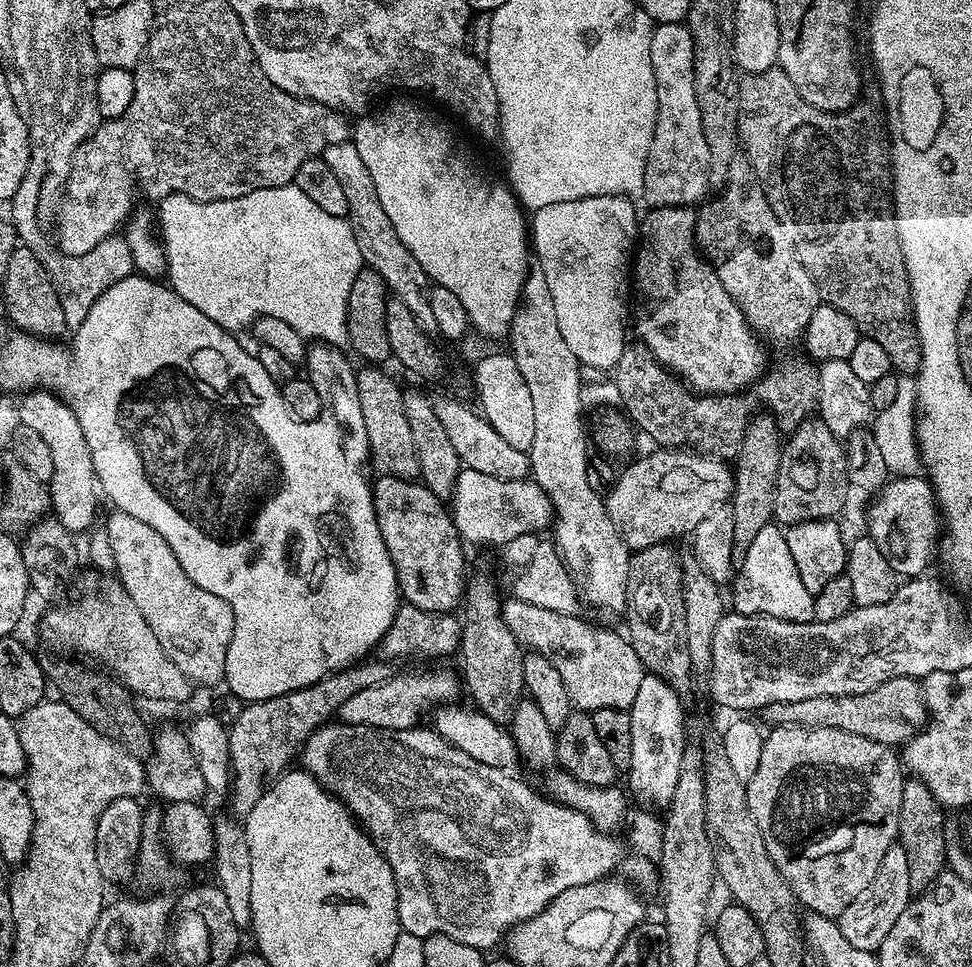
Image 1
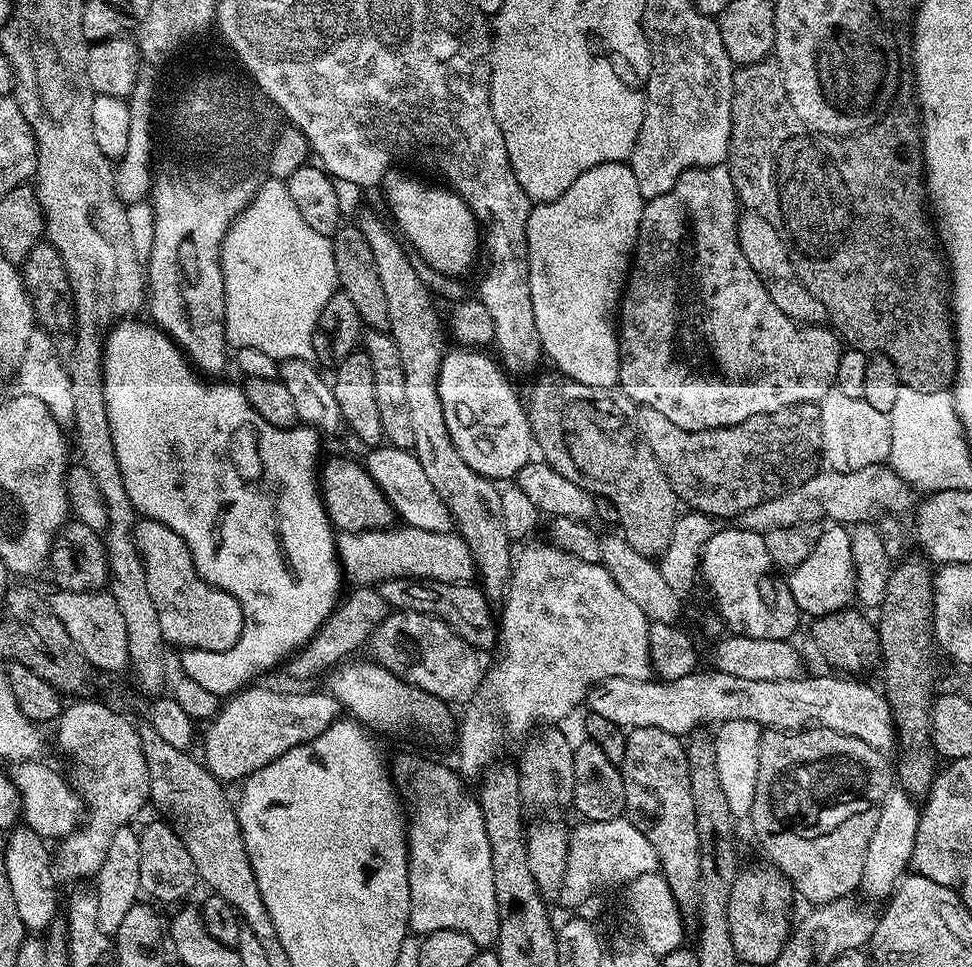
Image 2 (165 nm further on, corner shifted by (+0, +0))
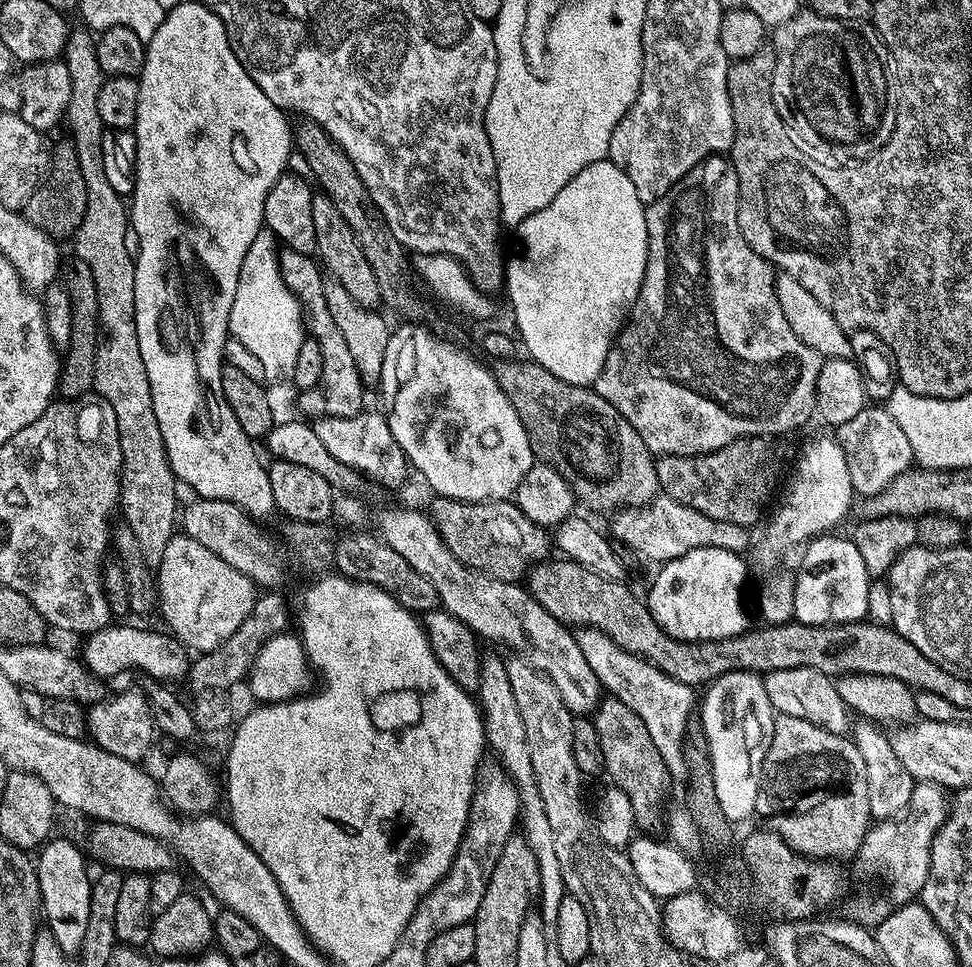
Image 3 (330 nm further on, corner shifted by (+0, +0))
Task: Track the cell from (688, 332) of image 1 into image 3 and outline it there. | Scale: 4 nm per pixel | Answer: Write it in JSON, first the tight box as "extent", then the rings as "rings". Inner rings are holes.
{"extent":[594,154,822,457],"rings":[[[724,154],[707,156],[702,162],[698,162],[698,166],[687,172],[669,192],[662,194],[662,198],[645,207],[648,235],[646,274],[642,278],[640,293],[632,311],[629,312],[624,327],[616,336],[612,349],[606,354],[606,362],[598,374],[594,391],[602,398],[606,398],[606,402],[610,402],[610,406],[614,406],[614,410],[618,410],[618,414],[622,414],[622,418],[626,418],[626,422],[630,422],[630,426],[638,430],[642,442],[646,442],[653,457],[706,454],[747,436],[776,438],[779,432],[802,427],[816,412],[816,387],[822,358],[813,348],[806,346],[806,342],[802,342],[802,338],[798,338],[794,330],[790,330],[790,322],[786,322],[786,314],[782,314],[782,305],[778,302],[777,273],[773,265],[762,259],[746,242],[738,222],[739,212],[738,174],[731,159]]]}

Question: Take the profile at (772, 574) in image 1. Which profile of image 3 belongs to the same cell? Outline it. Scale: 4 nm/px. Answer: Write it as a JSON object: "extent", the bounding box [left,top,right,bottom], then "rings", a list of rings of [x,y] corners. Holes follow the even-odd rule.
{"extent":[646,546,750,642],"rings":[[[714,546],[695,548],[678,558],[663,561],[659,568],[660,573],[652,580],[652,589],[646,593],[646,601],[654,621],[670,638],[686,642],[714,640],[742,635],[750,628],[748,612],[744,609],[744,583],[748,580],[750,564],[741,553]]]}

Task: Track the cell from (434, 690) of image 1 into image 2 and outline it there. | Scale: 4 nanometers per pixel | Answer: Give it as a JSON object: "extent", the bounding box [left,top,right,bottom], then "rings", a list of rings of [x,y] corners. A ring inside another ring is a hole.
{"extent":[202,686,341,782],"rings":[[[248,686],[237,692],[207,725],[202,760],[208,771],[221,782],[247,780],[253,772],[286,754],[286,750],[318,738],[322,730],[341,719],[341,704],[326,690],[296,692],[277,690],[272,686],[256,687]]]}

